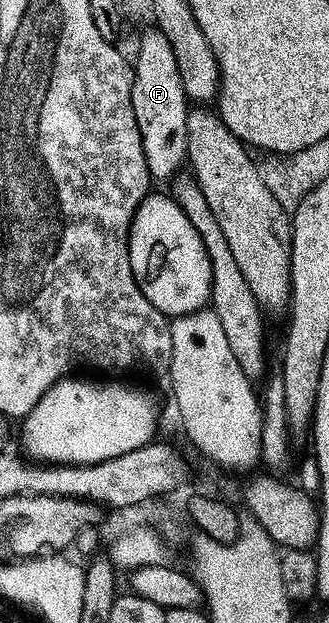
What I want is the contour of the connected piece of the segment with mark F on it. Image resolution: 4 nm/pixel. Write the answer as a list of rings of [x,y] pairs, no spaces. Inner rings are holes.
[[[150,27],[141,37],[141,50],[137,53],[137,61],[135,60],[131,103],[141,128],[141,142],[150,178],[154,182],[168,182],[176,178],[179,173],[177,168],[184,166],[187,161],[187,115],[191,102],[185,96],[175,51],[167,35],[163,35],[156,27]]]

